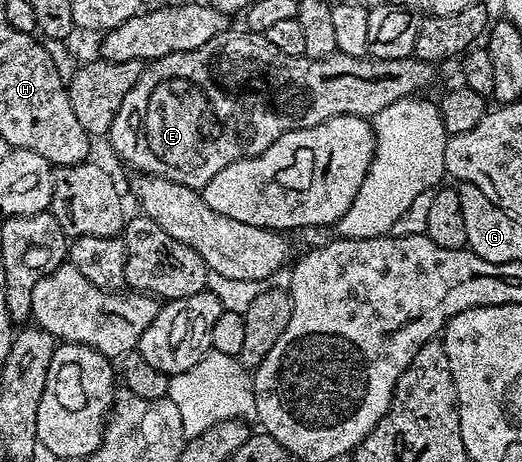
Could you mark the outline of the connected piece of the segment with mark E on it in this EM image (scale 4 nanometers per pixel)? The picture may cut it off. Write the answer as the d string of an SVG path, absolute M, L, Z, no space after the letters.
M226 28L200 48L152 59L142 69L135 88L123 98L107 135L114 152L127 165L201 192L215 172L227 168L227 164L259 156L287 132L311 128L335 116L372 119L373 115L387 108L387 104L395 104L421 92L432 80L435 70L434 63L422 62L416 56L399 60L356 58L340 52L330 58L286 56L264 34L240 29Z

